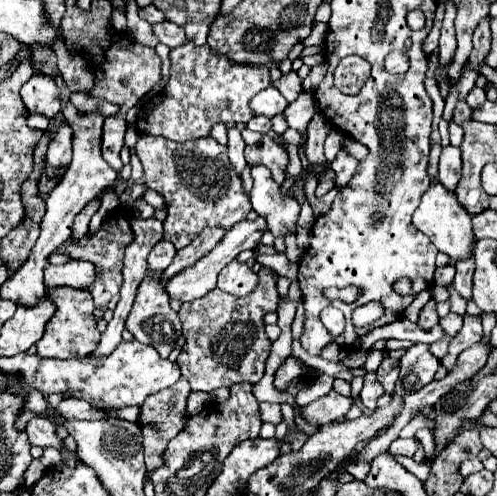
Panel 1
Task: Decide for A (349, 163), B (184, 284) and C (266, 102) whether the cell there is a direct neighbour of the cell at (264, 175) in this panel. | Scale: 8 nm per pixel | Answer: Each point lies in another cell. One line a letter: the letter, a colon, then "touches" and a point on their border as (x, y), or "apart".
A: apart
B: touches (265, 220)
C: apart

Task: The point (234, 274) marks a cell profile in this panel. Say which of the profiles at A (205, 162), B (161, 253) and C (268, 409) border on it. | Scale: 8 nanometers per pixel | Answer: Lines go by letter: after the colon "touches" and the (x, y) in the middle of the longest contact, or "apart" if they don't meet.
A: apart
B: apart
C: apart

